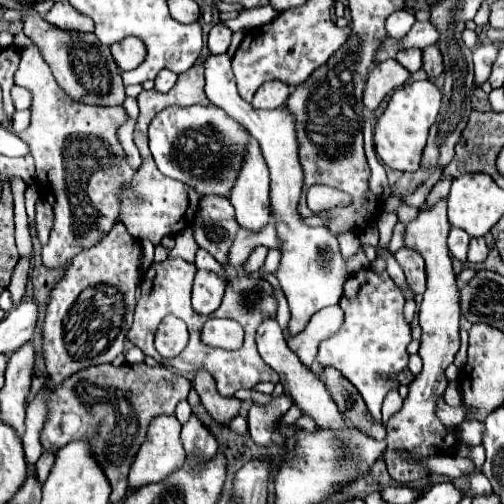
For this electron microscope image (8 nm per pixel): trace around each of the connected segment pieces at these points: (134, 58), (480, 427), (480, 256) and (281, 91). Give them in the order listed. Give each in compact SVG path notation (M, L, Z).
M126 36L124 40L112 44L110 50L120 70L134 70L146 58L146 48L142 40L134 36Z
M462 422L462 424L458 424L458 434L464 442L480 444L482 434L484 434L484 424L480 424L480 422Z
M478 238L478 240L470 240L470 250L468 250L468 260L472 264L482 264L488 256L488 248L486 248L486 242L484 238Z
M270 80L258 88L258 92L254 94L252 106L254 108L278 108L288 100L288 96L290 96L290 88L286 84L282 84L280 80Z

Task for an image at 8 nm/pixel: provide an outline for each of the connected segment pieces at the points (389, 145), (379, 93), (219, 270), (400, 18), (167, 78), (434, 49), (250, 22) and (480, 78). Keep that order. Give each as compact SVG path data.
M430 80L410 82L392 94L388 108L374 126L374 148L384 166L400 172L416 172L420 168L420 156L426 146L428 130L440 112L440 102L442 92Z
M384 60L380 62L370 74L364 90L364 106L368 110L376 110L384 96L398 86L402 86L410 78L410 72L402 68L396 60Z
M202 248L198 249L194 263L197 269L213 271L228 282L228 279L225 276L225 267L217 262L206 250Z
M400 10L400 12L394 12L394 14L386 20L386 30L388 30L388 34L390 34L392 38L402 40L402 38L410 32L410 28L412 28L414 22L416 22L416 18L414 18L412 12Z
M162 70L158 76L156 76L156 90L158 92L168 92L174 84L176 84L176 74L174 72L170 72L170 70Z
M430 46L430 48L424 48L422 50L424 54L424 70L428 74L428 78L436 78L444 72L444 66L442 66L442 54L438 50L438 46Z
M262 6L262 8L254 8L254 10L244 10L236 18L226 20L222 24L226 24L232 32L238 32L242 28L256 28L256 26L268 24L274 18L276 18L276 10L272 6Z
M484 42L474 50L474 66L476 66L476 84L480 86L484 80L488 80L492 64L498 56L498 46L492 42Z

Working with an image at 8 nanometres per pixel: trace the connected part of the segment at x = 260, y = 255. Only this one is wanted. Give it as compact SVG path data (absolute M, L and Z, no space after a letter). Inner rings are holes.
M256 246L254 252L248 256L248 260L244 262L244 272L246 272L246 274L256 274L256 272L262 268L267 254L268 248L266 248L266 246Z

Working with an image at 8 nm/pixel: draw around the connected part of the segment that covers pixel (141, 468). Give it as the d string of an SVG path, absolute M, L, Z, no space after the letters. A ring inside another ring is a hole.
M156 416L148 426L148 436L130 468L130 488L158 482L174 468L184 464L186 452L180 440L180 422L176 416Z

